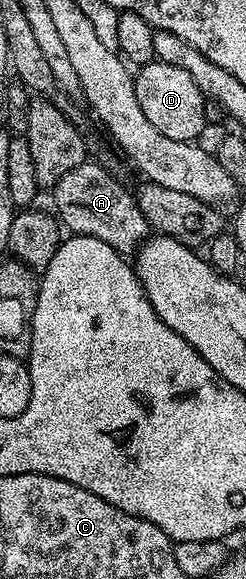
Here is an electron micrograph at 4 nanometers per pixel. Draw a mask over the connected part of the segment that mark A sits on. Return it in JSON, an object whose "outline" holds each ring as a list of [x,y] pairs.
{"outline":[[[87,160],[72,168],[72,172],[60,176],[52,194],[58,205],[57,217],[67,231],[70,229],[71,235],[83,234],[104,240],[104,244],[111,246],[117,254],[130,256],[146,241],[151,228],[144,220],[144,212],[140,212],[135,195],[131,191],[129,194],[118,181],[97,161]]]}

